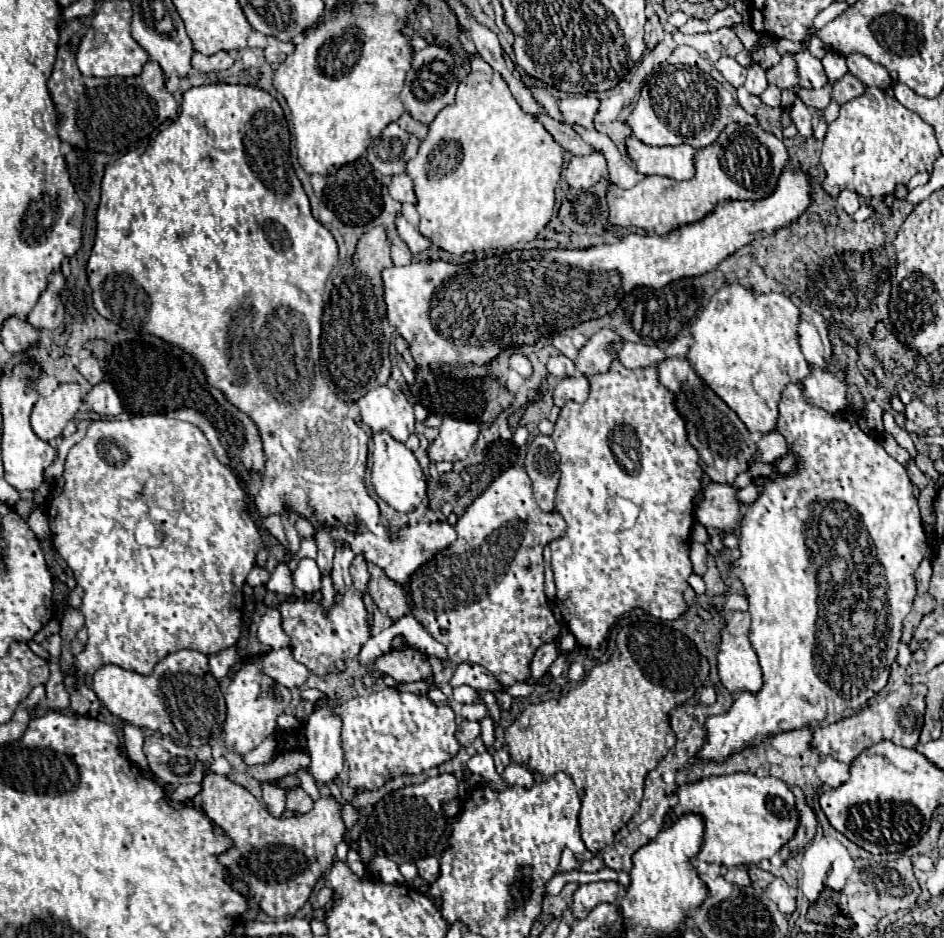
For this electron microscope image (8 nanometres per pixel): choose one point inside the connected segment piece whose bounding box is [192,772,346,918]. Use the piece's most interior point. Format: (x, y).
(281, 860)

